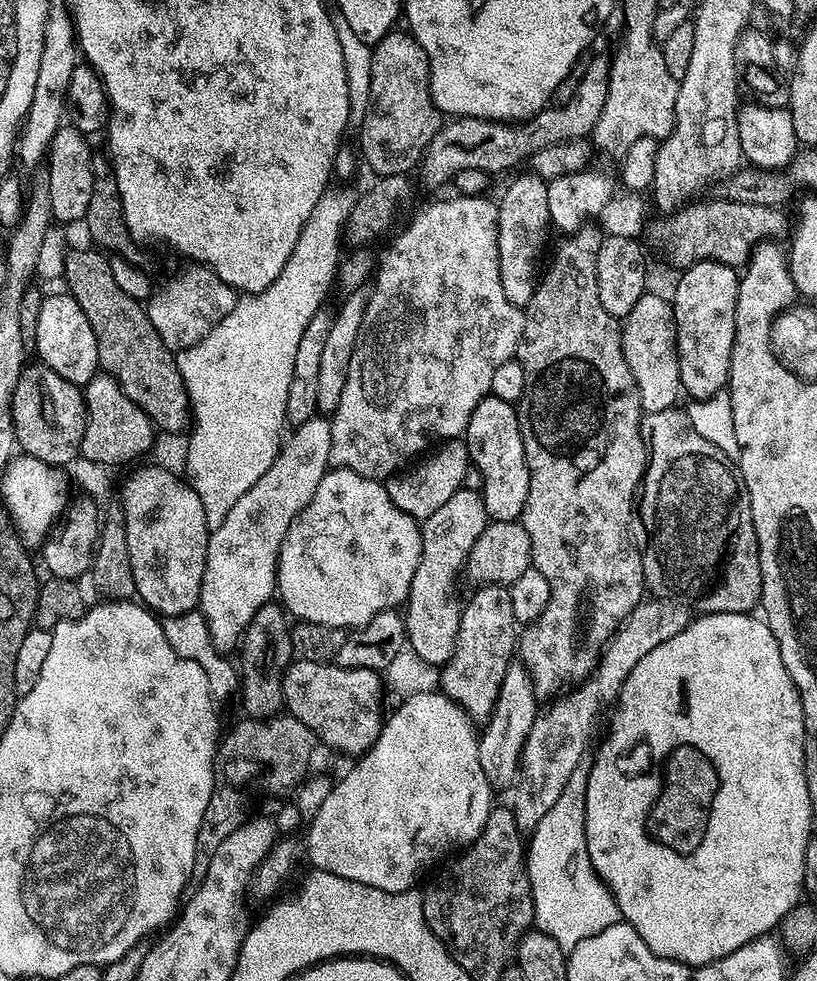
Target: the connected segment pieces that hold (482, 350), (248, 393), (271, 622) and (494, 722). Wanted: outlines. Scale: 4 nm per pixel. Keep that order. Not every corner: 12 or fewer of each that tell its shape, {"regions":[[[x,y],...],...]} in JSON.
{"regions":[[[436,200],[379,257],[329,461],[463,437],[516,355],[498,210]],[[353,197],[175,357],[212,529],[280,452]],[[263,604],[238,645],[243,715],[284,708],[290,617]],[[512,663],[478,736],[482,770],[508,790],[520,771],[538,697]]]}

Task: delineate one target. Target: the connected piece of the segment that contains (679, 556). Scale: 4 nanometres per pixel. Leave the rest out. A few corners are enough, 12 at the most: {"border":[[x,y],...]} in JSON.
{"border":[[679,407],[643,413],[645,589],[751,613],[744,479]]}

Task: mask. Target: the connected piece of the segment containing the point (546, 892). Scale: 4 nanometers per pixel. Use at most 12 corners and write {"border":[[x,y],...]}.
{"border":[[581,762],[526,844],[534,924],[558,946],[621,923],[590,862]]}

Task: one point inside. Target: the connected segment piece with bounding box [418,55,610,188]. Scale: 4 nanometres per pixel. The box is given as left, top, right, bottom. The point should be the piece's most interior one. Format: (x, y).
(492, 146)

